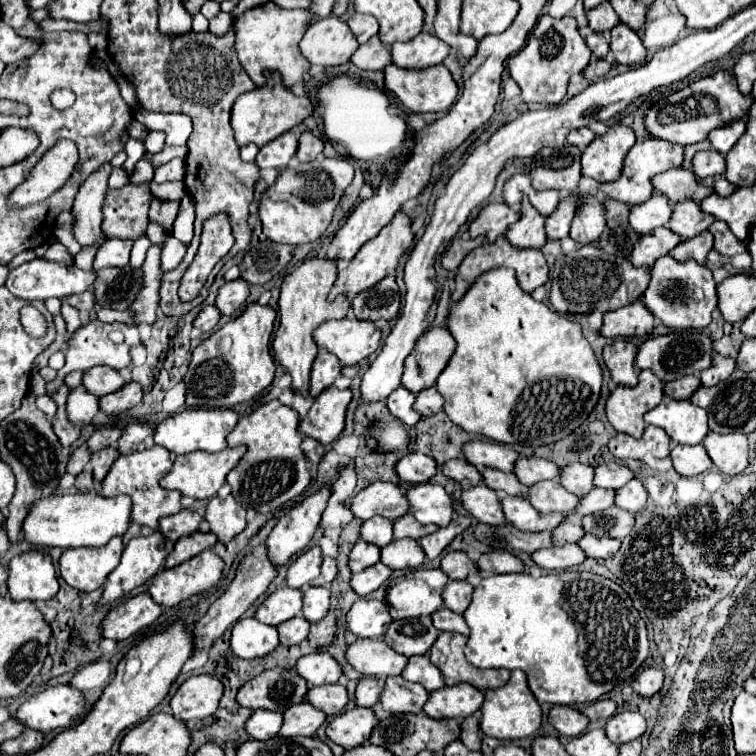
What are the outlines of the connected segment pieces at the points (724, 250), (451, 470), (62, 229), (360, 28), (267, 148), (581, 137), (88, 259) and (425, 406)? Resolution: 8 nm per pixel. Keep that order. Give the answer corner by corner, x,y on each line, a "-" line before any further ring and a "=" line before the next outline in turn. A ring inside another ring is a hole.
714,221
708,231
714,235
714,249
724,255
724,257
732,257
736,253
742,253
746,251
746,245
740,243
732,231
728,231
728,225
724,225
722,221
=
460,457
460,459
444,461
444,463
440,465
440,469
442,469
442,473
444,473
448,479
460,483
462,487
474,487
474,485
480,483
480,473
478,473
478,469
476,469
474,465
470,465
470,463
466,463
466,459
462,459
462,457
=
64,211
55,220
54,235
75,256
82,247
76,241
73,233
74,217
70,211
=
354,13
348,19
348,27
352,29
352,33
356,35
358,43
366,43
370,37
374,37
378,33
378,23
372,15
362,15
362,13
=
288,131
284,135
276,137
272,143
266,143
256,157
258,167
284,169
296,153
296,143
298,143
298,137
294,135
294,131
=
582,127
582,129
570,131
570,133
568,133
568,137
566,137
566,141
568,141
570,145
576,145
576,147
584,149
584,147
594,139
594,137
596,137
596,135
594,135
594,131
590,131
588,127
=
98,245
84,247
84,249
82,249
82,251
76,255
76,259
74,259
76,267
80,267
80,269
92,269
92,261
94,261
96,251
98,251
=
428,387
424,391
420,391
416,395
416,401
414,401
414,409
420,413
420,415
436,415
440,409
442,409
442,395
436,391
436,387

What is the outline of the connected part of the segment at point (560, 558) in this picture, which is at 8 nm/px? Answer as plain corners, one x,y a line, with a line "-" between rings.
566,543
562,547
550,547
550,549
538,549
532,553
532,559
548,571
566,571
570,567
580,565
586,555
584,551
580,551
578,545

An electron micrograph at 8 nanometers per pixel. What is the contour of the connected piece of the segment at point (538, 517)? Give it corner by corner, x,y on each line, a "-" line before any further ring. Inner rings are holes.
506,495
504,499
500,499
500,505
508,523
518,527
520,531
552,531
552,527
558,527
562,523
560,513
540,513
520,497

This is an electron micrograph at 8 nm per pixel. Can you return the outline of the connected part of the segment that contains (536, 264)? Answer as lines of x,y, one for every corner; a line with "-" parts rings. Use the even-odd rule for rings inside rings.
500,235
494,243
484,243
482,247
476,247
474,251
470,251
464,257
464,261
460,263
458,273
456,273
456,289
452,293
452,301
456,303
468,291
468,287
474,283
474,279
478,275
486,273
488,269
496,269
496,267
510,267
510,269
514,269
518,285
526,293
534,291
536,287
540,287
540,285
544,285
548,281
548,265
546,265
544,255
540,253
540,249
518,249
518,247
512,247
512,243
504,235

